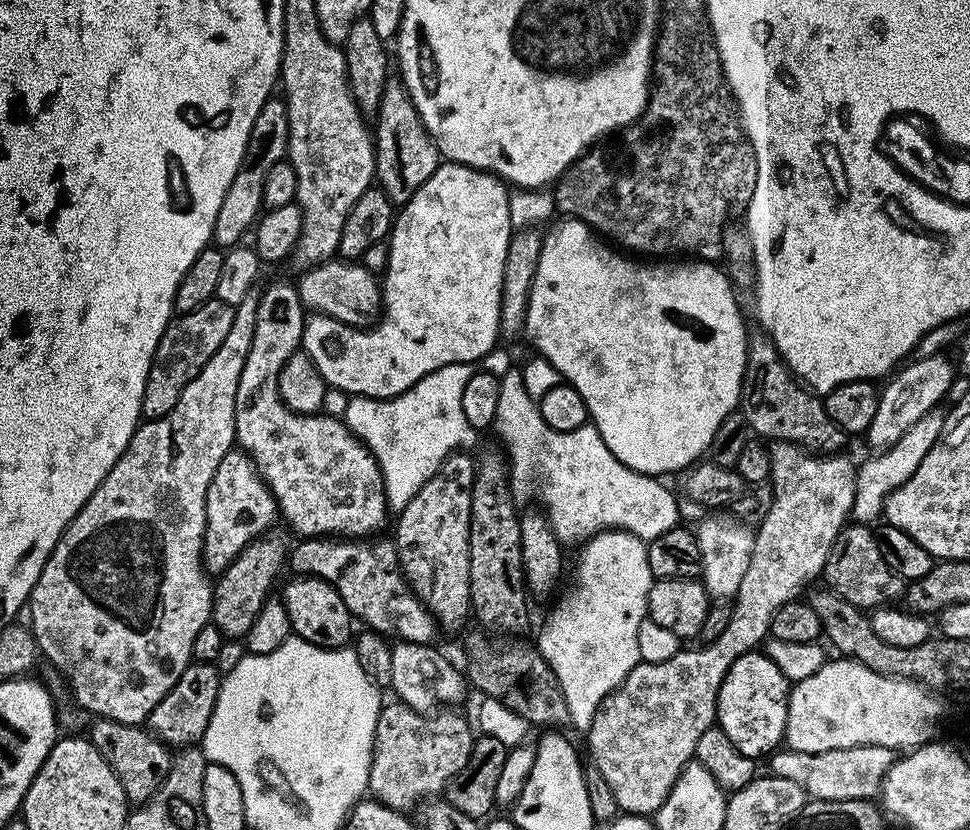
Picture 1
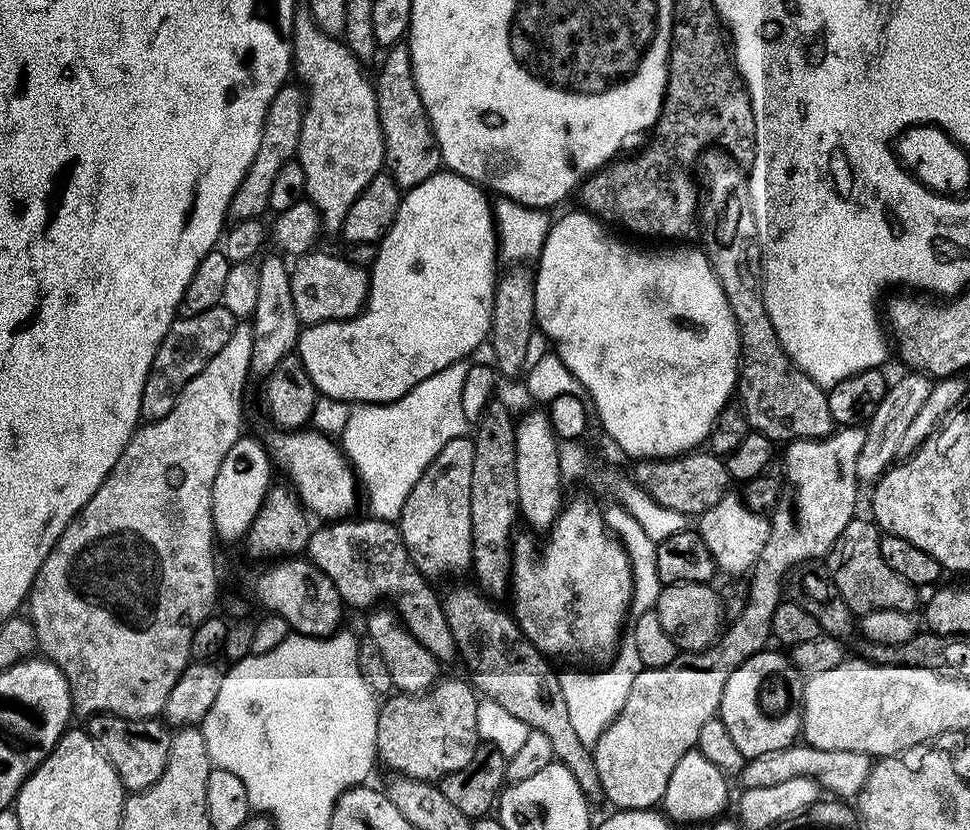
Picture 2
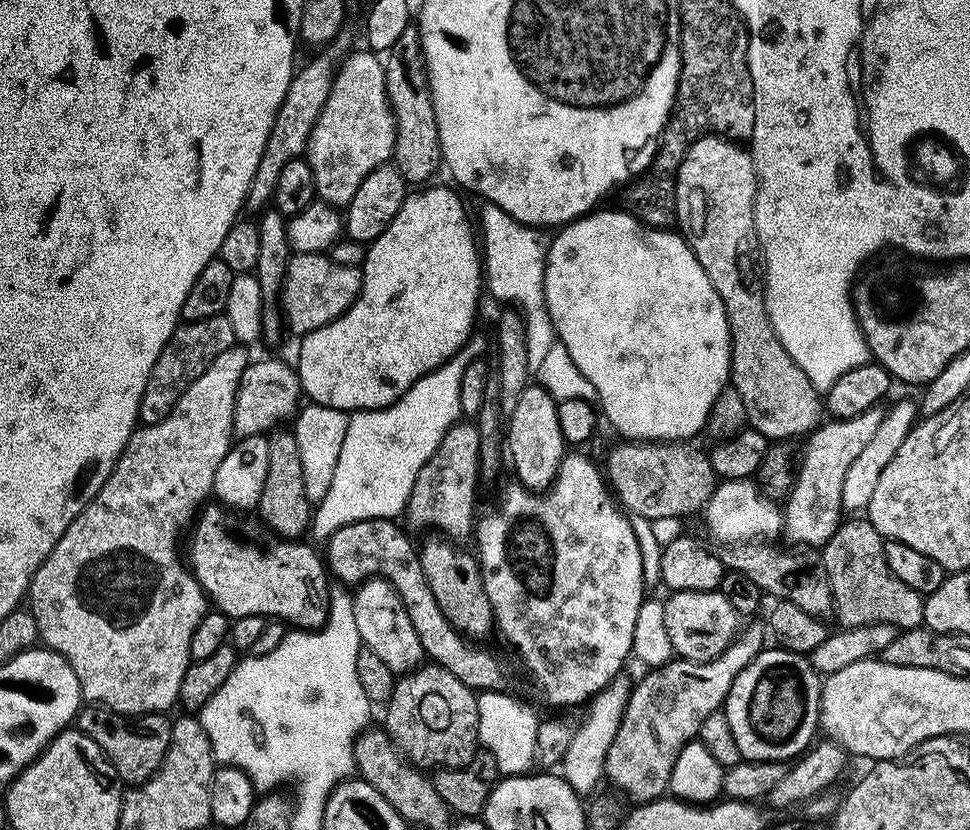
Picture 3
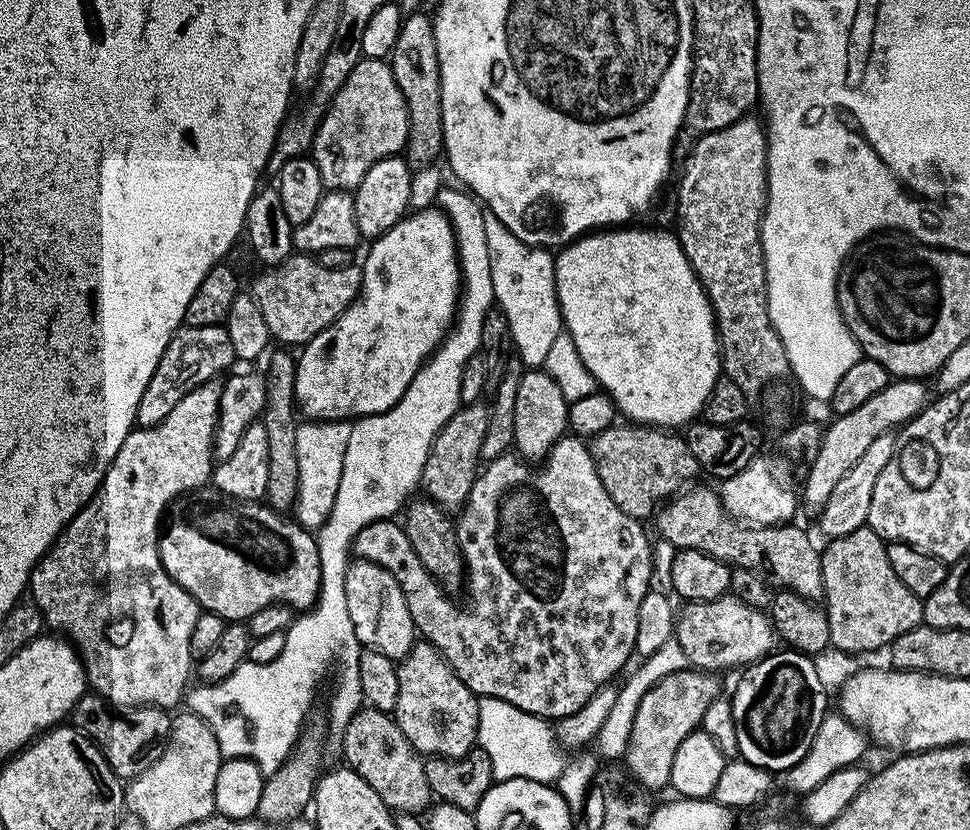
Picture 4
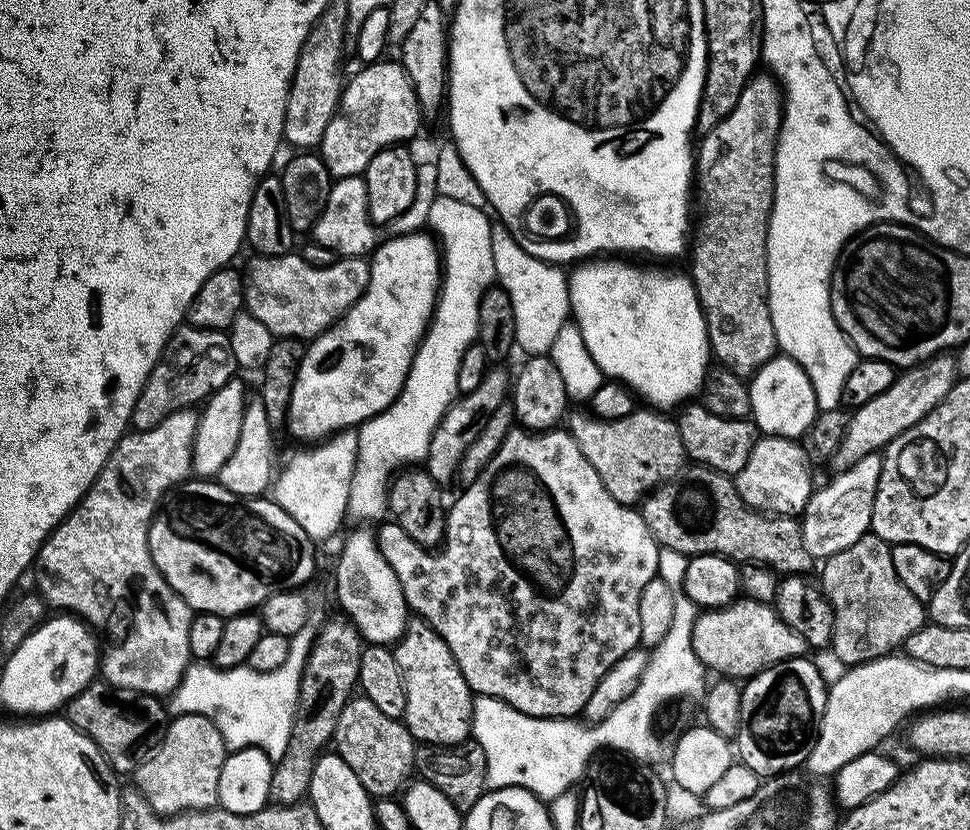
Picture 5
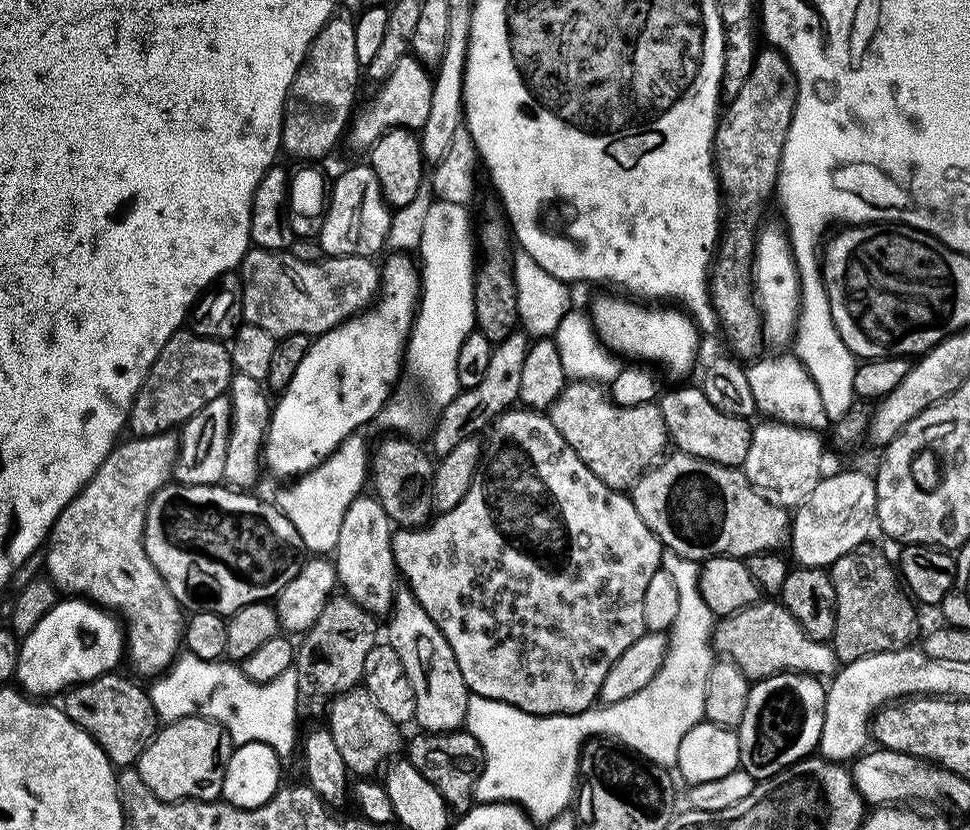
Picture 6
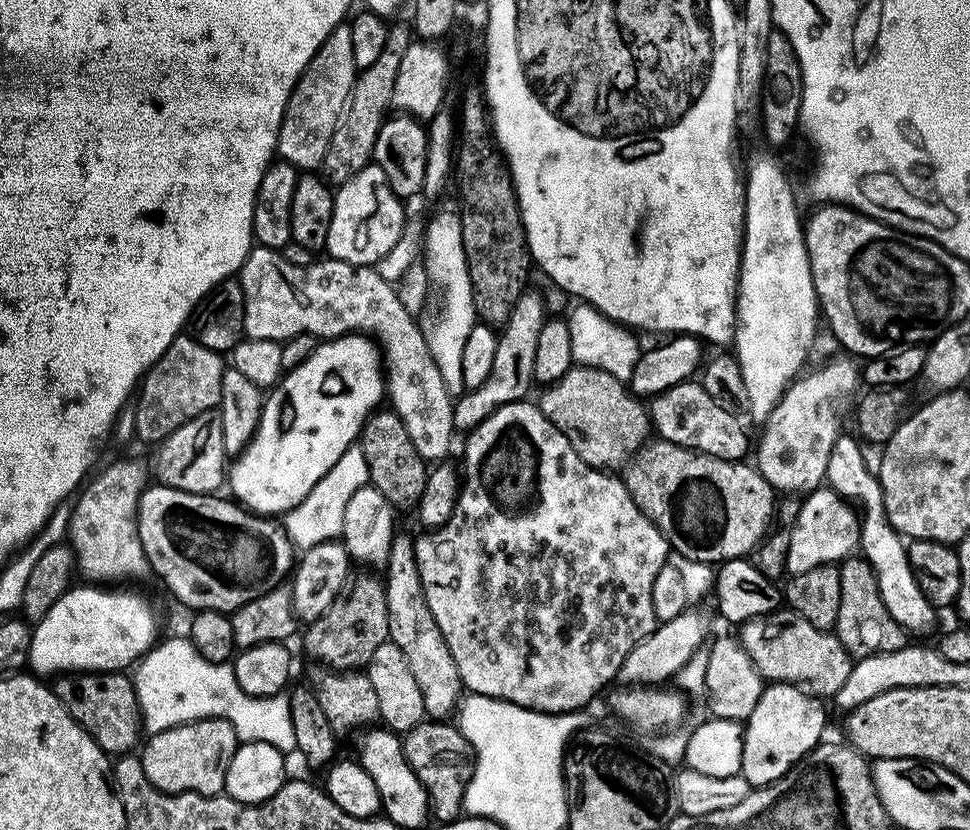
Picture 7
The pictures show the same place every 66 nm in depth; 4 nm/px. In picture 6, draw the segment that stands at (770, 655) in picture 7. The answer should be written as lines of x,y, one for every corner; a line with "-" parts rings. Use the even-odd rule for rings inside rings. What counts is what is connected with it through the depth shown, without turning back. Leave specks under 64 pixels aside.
772,598
761,599
759,604
723,617
712,629
712,647
721,657
736,664
752,682
779,672
804,672
808,676
828,678
838,668
836,649
831,643
810,638
790,610

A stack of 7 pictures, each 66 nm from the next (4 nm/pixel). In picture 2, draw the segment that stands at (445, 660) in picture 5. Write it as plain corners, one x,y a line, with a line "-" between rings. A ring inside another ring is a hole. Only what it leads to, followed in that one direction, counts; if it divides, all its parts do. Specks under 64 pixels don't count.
444,678
426,692
392,694
385,699
389,699
385,704
383,701
376,735
376,750
382,764
384,760
386,767
393,768
393,773
409,776
411,780
439,782
451,772
462,770
462,766
466,766
470,758
474,758
476,747
482,743
478,734
478,696
473,685
467,679
464,680

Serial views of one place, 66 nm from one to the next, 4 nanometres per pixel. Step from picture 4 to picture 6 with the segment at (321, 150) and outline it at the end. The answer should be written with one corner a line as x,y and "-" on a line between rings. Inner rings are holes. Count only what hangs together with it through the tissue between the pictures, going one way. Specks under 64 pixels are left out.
403,58
393,68
392,75
379,85
380,93
369,104
355,109
346,128
346,138
356,148
371,149
372,145
393,128
420,130
430,114
433,81
422,71
415,59

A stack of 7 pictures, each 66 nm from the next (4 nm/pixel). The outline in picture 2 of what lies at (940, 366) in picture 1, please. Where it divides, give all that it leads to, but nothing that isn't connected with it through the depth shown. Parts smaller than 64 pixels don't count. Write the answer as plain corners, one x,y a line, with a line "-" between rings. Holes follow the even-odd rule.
908,372
904,375
906,376
897,381
894,380
889,385
881,405
866,422
864,428
865,445
862,446
862,451
858,454
858,463
855,467
856,477
863,483
864,481
869,482
869,484
875,483
899,457
903,435
906,434
907,427
911,425
915,415
918,414
919,410
922,410
922,405
926,402
932,389
933,381
925,373

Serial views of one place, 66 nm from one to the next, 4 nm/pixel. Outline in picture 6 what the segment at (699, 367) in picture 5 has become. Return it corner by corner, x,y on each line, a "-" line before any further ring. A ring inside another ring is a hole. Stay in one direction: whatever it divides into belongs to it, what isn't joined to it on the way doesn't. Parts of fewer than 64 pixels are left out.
600,296
592,304
591,322
600,340
621,357
633,356
636,362
649,360
652,364
661,364
676,376
690,371
696,360
696,347
700,344
696,337
698,328
691,315
672,306
649,306
620,296

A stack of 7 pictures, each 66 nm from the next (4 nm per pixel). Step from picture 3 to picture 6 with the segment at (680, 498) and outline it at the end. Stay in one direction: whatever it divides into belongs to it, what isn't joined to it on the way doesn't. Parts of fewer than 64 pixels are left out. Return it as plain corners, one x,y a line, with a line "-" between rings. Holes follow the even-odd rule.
587,380
568,382
546,414
552,419
554,430
558,430
562,438
566,438
570,450
574,450
574,454
578,454
578,458
586,462
586,466
595,476
602,478
602,482
606,482
608,488
628,490
638,482
643,472
647,472
665,455
670,444
666,430
666,418
662,418
659,403
618,406
613,402
611,395
605,389
603,392
602,389
604,388
599,383

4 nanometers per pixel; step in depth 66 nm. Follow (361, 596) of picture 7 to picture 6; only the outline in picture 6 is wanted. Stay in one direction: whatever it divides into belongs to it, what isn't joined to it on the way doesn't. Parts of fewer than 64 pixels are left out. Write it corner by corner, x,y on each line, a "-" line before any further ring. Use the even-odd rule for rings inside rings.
343,594
326,602
318,620
301,637
294,656
296,707
301,716
320,717
335,696
357,687
364,676
366,657
378,642
377,619

